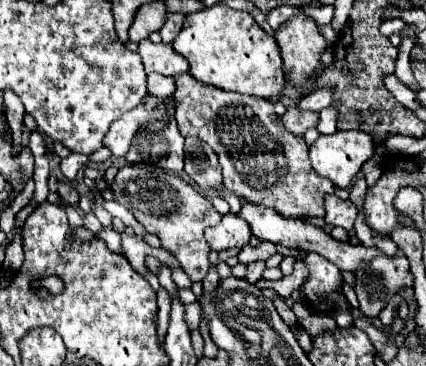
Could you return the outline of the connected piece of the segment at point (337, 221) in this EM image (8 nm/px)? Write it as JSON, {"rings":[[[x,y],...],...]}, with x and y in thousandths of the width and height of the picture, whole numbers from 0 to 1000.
{"rings":[[[763,533],[763,577],[763,609],[782,620],[805,620],[810,631],[829,626],[838,566],[824,549],[805,549],[791,533]]]}

